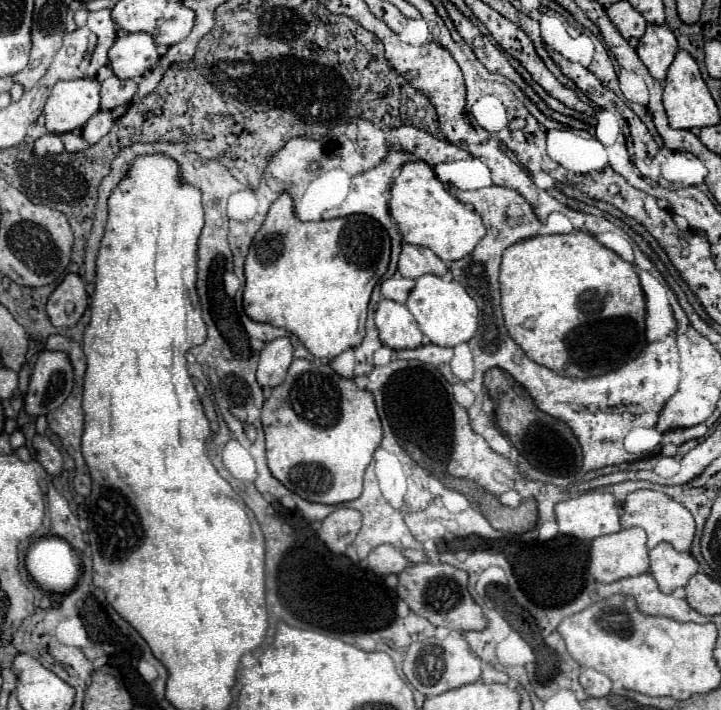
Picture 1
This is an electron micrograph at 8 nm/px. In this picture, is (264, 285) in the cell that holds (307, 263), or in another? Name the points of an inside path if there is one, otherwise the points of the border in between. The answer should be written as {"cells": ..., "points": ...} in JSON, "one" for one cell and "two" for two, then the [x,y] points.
{"cells":"one","points":[[289,286]]}

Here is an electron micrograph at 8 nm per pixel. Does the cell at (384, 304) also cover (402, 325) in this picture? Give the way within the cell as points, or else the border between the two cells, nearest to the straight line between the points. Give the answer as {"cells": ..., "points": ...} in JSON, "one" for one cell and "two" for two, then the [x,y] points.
{"cells":"one","points":[[396,313]]}

